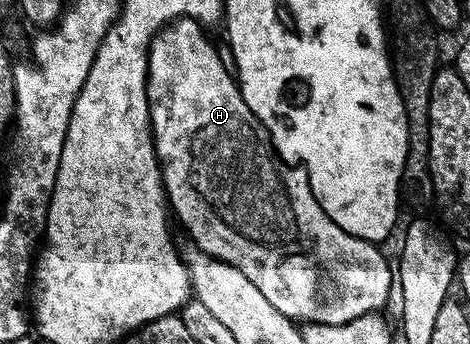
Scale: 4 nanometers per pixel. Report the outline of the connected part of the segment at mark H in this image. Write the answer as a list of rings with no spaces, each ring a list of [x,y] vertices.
[[[177,19],[155,34],[151,48],[147,51],[147,101],[151,118],[151,136],[155,139],[155,155],[159,159],[159,172],[163,175],[163,189],[167,192],[167,201],[174,218],[176,215],[180,225],[191,234],[190,242],[194,246],[215,259],[241,269],[241,273],[245,273],[245,277],[249,277],[249,281],[253,281],[253,285],[261,289],[261,294],[269,300],[269,305],[273,305],[277,313],[289,317],[296,324],[345,325],[357,317],[382,312],[387,298],[393,295],[392,264],[391,267],[387,264],[386,257],[379,252],[380,248],[376,244],[353,237],[345,233],[345,229],[338,227],[321,209],[321,205],[312,193],[306,171],[298,165],[285,165],[283,160],[275,154],[269,133],[259,124],[257,117],[249,109],[249,105],[245,105],[243,95],[239,92],[236,76],[229,70],[225,59],[225,64],[223,64],[218,49],[207,40],[203,31],[204,28],[194,19]]]

